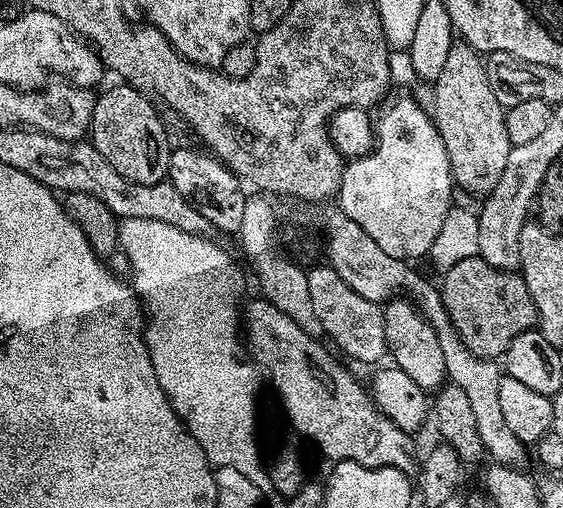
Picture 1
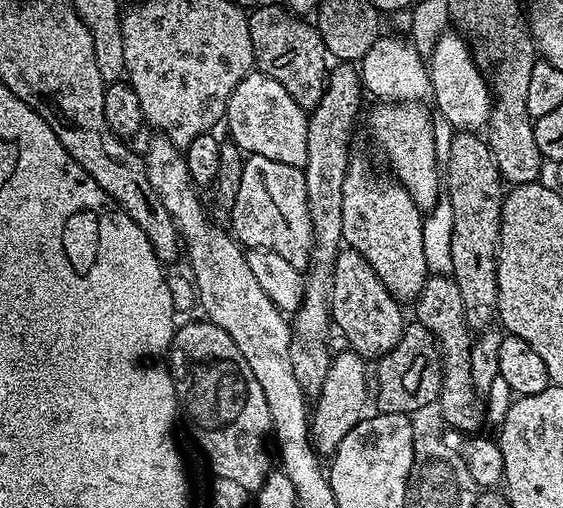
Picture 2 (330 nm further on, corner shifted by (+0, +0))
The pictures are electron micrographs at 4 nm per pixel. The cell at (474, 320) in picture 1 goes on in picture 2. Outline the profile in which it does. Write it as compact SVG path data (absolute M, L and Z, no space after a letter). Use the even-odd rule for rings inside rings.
M418 322L405 323L398 346L379 357L374 367L374 404L376 400L379 411L416 414L419 408L426 407L431 400L433 403L440 395L440 349L430 330Z

